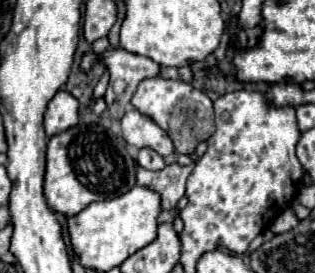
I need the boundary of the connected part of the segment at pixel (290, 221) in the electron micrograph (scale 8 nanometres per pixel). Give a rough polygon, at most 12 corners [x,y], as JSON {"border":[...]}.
{"border":[[293,209],[283,211],[271,223],[271,231],[285,233],[299,223]]}

